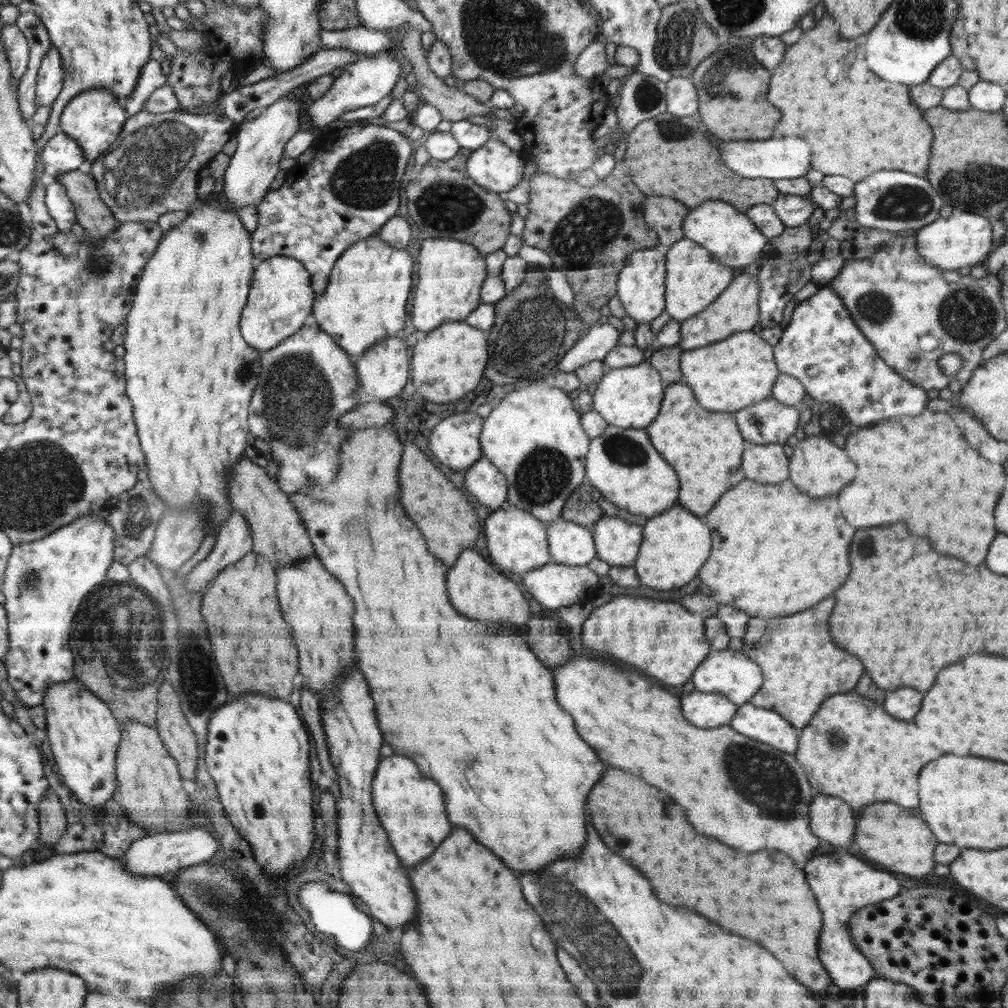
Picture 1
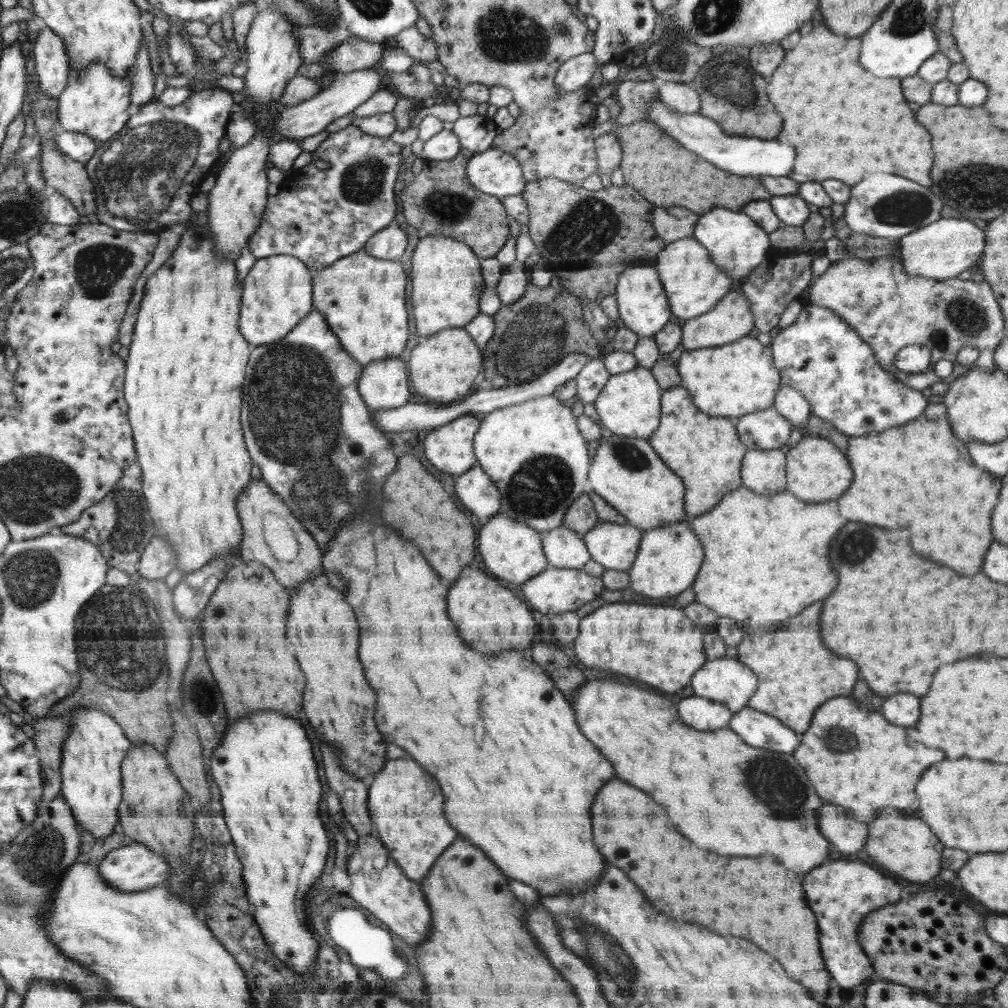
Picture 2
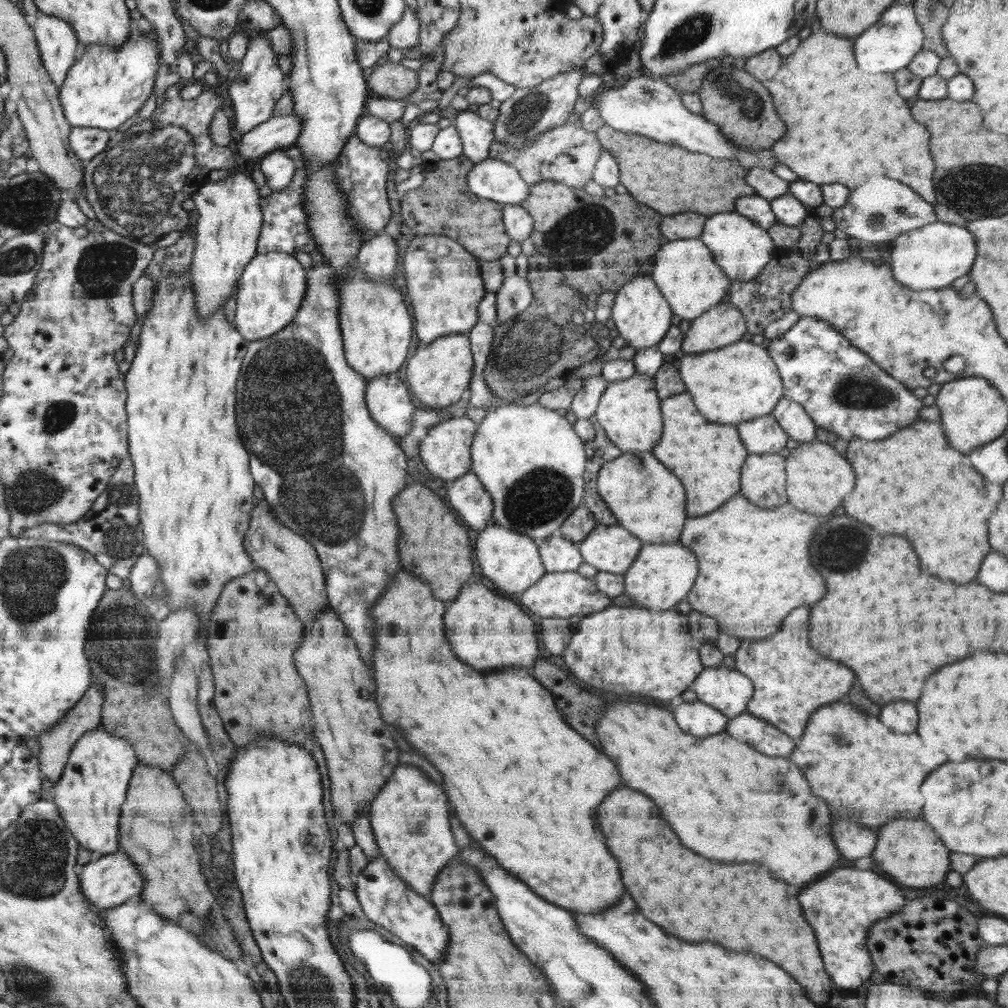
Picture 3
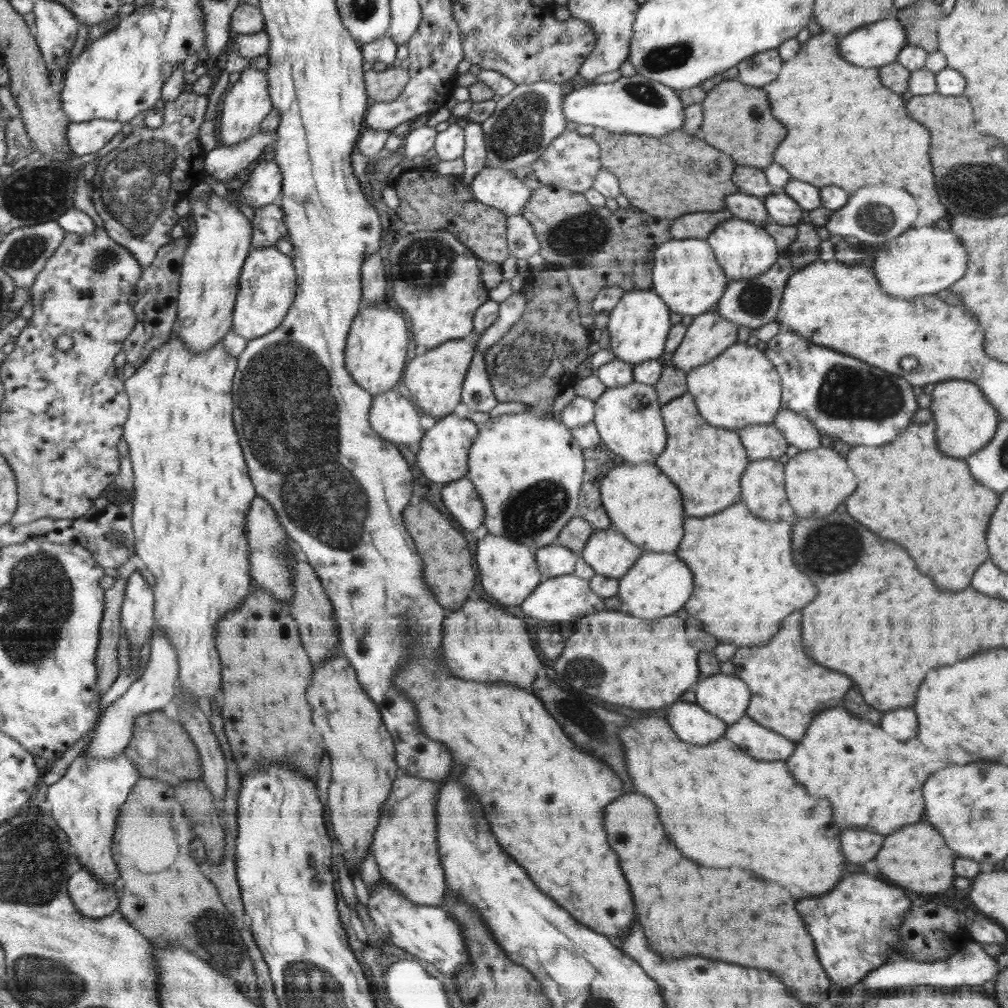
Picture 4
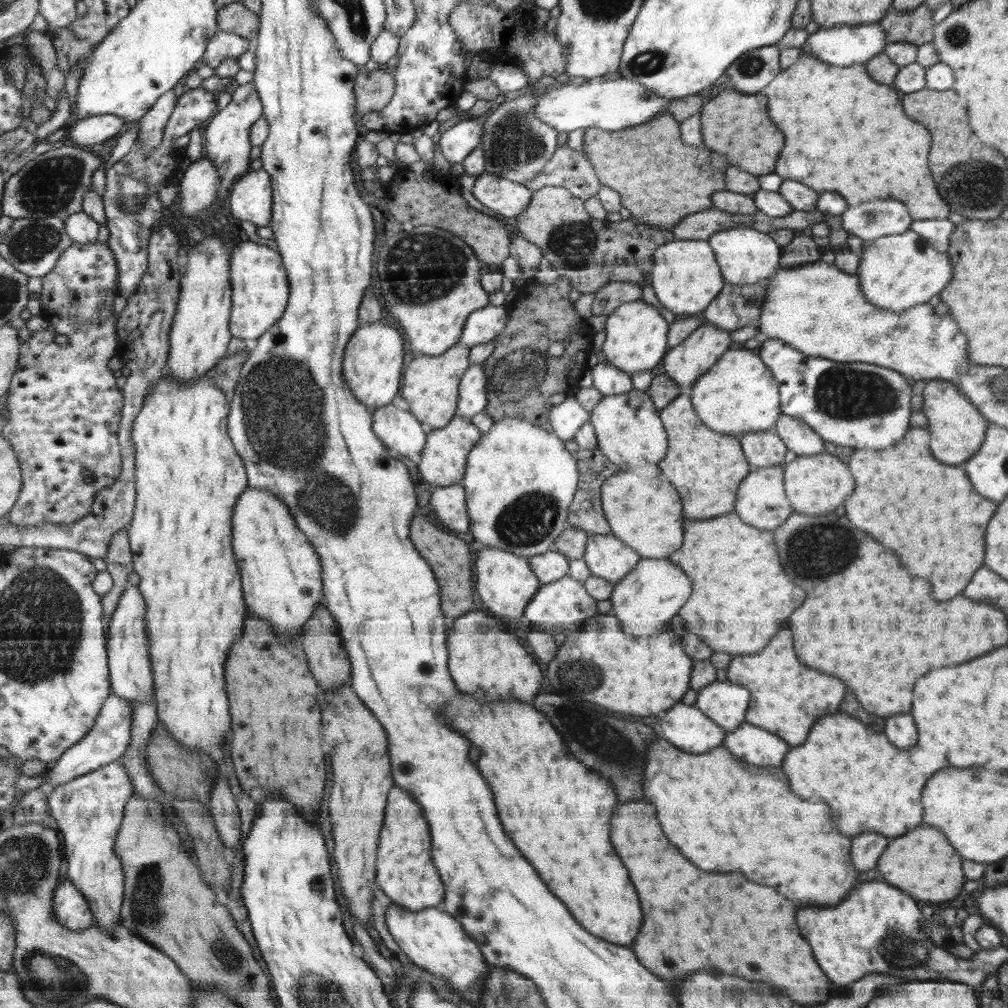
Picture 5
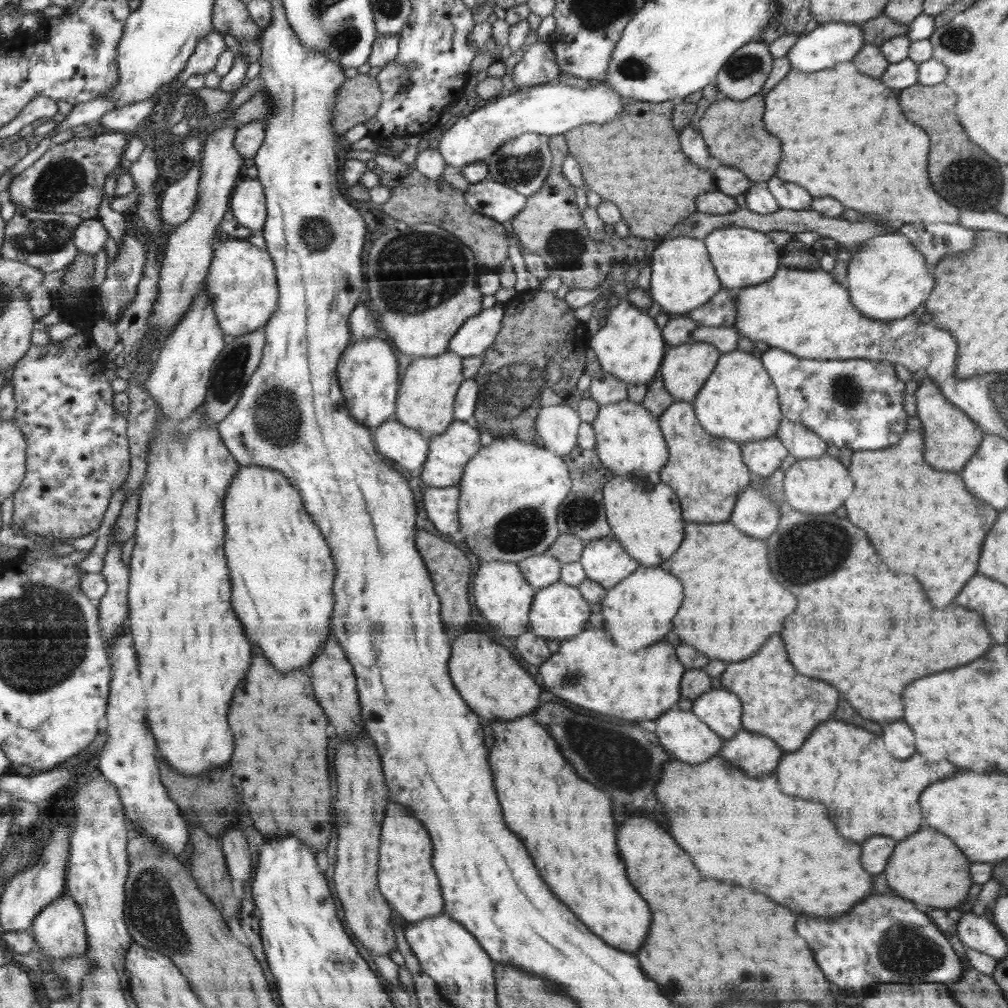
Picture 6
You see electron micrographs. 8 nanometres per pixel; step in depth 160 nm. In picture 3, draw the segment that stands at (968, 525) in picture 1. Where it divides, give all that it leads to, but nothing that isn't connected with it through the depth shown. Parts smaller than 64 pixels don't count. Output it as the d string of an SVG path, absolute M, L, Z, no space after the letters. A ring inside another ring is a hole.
M918 419L909 427L899 430L890 438L880 442L854 440L848 446L846 460L856 470L856 486L852 490L852 496L844 498L848 516L854 516L860 522L870 524L880 534L906 536L920 558L920 568L926 574L938 576L942 580L954 580L954 582L970 582L976 578L982 560L990 552L988 518L1002 498L1002 488L986 482L972 468L970 460L964 454L948 448L943 422L940 419L935 421ZM948 510L968 512L968 516L964 520L960 518L956 520L954 516L948 516L948 514L954 514Z

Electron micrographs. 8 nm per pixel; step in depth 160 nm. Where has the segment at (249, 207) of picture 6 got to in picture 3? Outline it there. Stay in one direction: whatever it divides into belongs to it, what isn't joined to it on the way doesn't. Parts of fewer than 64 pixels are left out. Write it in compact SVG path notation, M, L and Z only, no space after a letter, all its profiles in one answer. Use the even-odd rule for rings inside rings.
M285 148L277 149L268 153L256 162L266 177L266 184L272 191L286 190L295 178L298 168L294 160L285 153Z

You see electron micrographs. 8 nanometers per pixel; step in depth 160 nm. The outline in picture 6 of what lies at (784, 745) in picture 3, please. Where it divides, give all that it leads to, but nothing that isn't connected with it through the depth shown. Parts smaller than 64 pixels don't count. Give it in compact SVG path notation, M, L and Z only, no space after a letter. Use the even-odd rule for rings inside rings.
M746 729L724 740L718 754L728 761L730 766L743 770L752 778L772 772L782 758L782 750L776 746L776 742L772 742L772 738L752 734Z

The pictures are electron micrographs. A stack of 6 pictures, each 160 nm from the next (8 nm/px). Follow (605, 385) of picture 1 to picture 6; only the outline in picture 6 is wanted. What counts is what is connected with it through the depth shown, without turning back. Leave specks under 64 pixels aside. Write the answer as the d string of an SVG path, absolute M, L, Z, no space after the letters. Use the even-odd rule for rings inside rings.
M627 398L614 404L601 406L594 421L591 422L595 434L595 448L600 462L610 468L613 474L626 474L634 468L650 466L649 480L653 484L661 482L659 472L668 461L669 450L664 440L659 419L648 412L641 404L630 402Z

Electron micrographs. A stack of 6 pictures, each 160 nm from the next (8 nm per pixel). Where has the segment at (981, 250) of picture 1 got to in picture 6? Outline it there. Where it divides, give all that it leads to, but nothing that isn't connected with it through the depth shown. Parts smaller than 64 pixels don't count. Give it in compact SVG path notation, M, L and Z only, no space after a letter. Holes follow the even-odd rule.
M900 232L886 233L866 241L857 254L853 254L847 266L847 289L851 303L855 308L870 319L876 321L892 321L908 317L920 306L935 285L931 275L933 269L926 266L924 255L914 249L912 241Z

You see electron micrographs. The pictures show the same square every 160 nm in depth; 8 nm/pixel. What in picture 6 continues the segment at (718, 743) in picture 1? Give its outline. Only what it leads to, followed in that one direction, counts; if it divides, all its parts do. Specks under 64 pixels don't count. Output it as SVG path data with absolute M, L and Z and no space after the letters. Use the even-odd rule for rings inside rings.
M719 754L694 765L670 758L654 794L664 806L674 840L692 856L706 878L728 880L746 888L758 880L760 894L774 896L792 912L816 918L838 918L872 894L872 876L860 864L860 846L838 836L834 824L826 818L824 804L782 794L774 776L762 776L760 782L752 780Z

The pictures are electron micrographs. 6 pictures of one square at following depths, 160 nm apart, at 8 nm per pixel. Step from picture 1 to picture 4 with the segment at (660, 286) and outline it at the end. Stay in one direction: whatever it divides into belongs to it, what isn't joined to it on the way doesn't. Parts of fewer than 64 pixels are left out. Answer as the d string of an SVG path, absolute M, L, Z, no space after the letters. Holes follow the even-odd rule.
M654 290L625 291L620 302L611 310L607 326L615 358L630 364L658 358L663 354L668 333L673 327L670 314L671 309Z

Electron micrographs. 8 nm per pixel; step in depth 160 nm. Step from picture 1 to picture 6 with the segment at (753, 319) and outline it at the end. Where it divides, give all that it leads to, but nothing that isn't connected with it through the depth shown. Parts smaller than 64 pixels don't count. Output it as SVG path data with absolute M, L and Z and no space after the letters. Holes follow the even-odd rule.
M686 342L668 348L658 375L676 401L692 402L721 356L712 343Z

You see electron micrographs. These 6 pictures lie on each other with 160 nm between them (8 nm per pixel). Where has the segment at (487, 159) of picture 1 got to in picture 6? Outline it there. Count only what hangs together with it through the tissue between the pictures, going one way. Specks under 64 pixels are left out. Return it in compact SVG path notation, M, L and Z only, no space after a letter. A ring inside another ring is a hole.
M490 177L468 186L464 195L472 211L504 223L517 217L528 201L526 195Z

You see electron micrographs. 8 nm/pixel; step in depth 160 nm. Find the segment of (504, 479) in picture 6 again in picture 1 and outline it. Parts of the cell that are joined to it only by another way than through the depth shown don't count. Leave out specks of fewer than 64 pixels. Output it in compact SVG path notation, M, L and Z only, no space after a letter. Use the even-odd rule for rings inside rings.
M546 378L528 382L508 393L483 420L479 441L483 457L507 479L510 487L507 490L508 504L528 511L542 522L554 522L562 516L567 498L585 480L585 461L591 438L582 428L581 413L574 396L552 386Z

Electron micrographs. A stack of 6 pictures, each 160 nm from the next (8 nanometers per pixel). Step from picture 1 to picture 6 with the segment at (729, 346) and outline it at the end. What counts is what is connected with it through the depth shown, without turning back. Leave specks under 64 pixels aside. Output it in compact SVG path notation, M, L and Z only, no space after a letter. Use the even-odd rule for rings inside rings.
M738 349L723 354L717 360L692 405L704 431L739 444L774 437L783 418L777 388L762 361L752 353Z

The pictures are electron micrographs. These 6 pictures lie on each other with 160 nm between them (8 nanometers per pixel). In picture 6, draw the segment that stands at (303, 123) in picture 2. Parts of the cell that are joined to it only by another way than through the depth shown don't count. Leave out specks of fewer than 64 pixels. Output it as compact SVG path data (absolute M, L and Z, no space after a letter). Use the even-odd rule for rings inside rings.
M194 162L184 178L173 180L166 190L161 190L159 212L164 226L178 226L192 216L196 210L198 186L200 186L200 162Z

